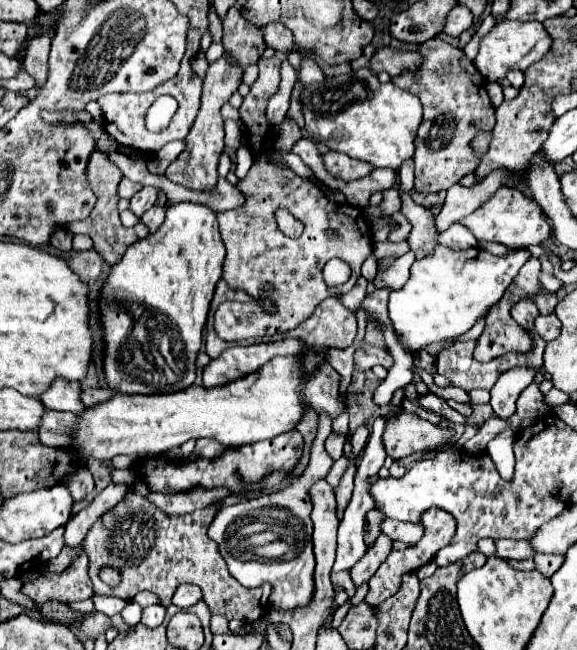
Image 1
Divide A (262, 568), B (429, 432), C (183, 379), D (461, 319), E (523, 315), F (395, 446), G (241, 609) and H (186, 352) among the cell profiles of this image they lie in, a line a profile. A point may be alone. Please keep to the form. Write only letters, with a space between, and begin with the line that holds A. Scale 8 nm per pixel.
A
B F
C H
D
E
G

